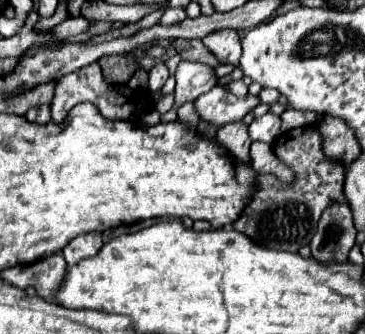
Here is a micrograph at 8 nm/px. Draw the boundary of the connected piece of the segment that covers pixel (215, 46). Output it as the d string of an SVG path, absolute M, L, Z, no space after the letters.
M219 30L215 34L209 34L203 38L203 44L215 58L219 58L221 64L239 66L239 54L241 54L241 42L235 30Z

